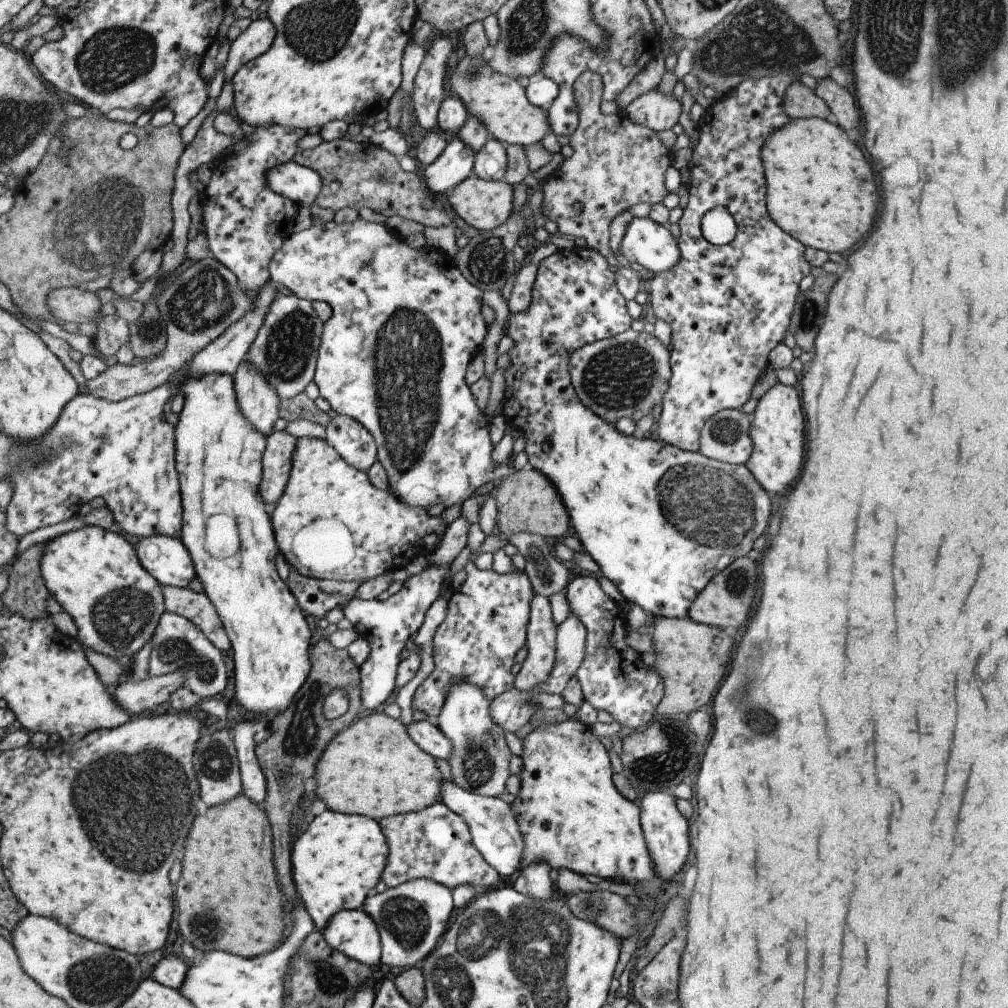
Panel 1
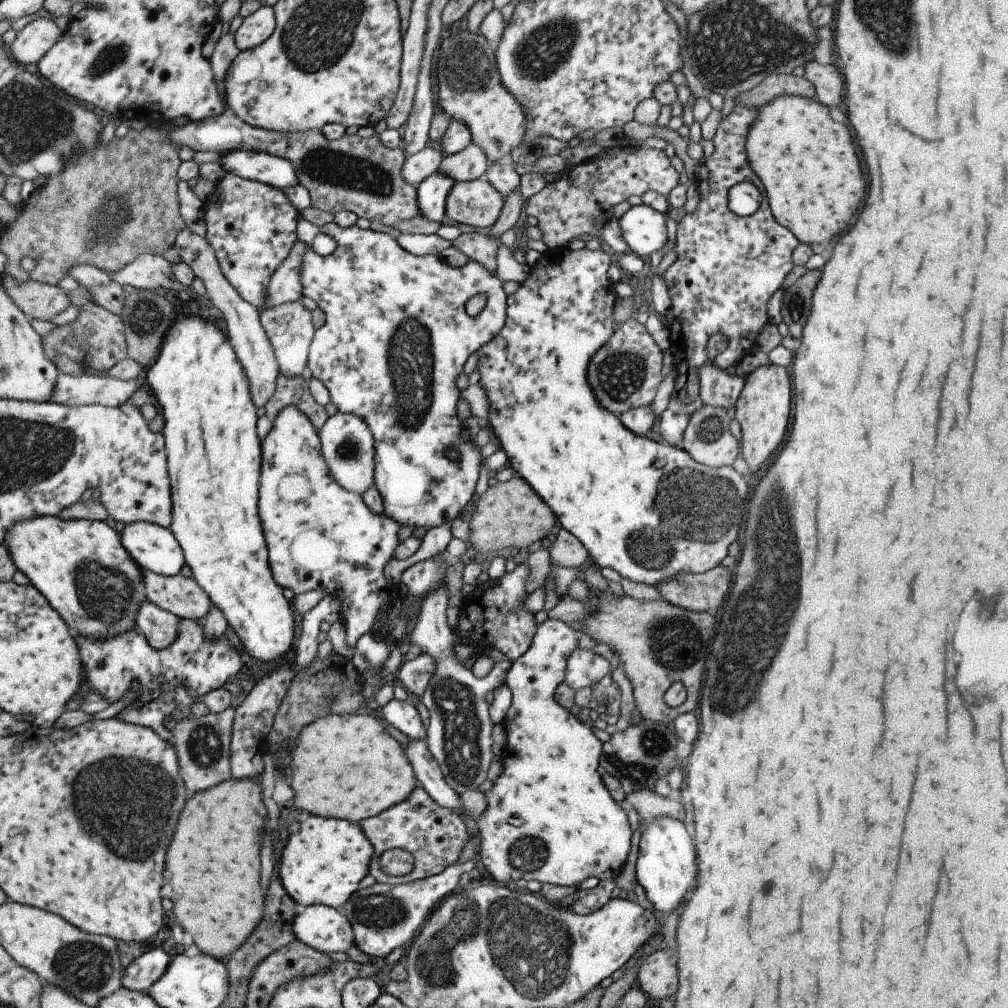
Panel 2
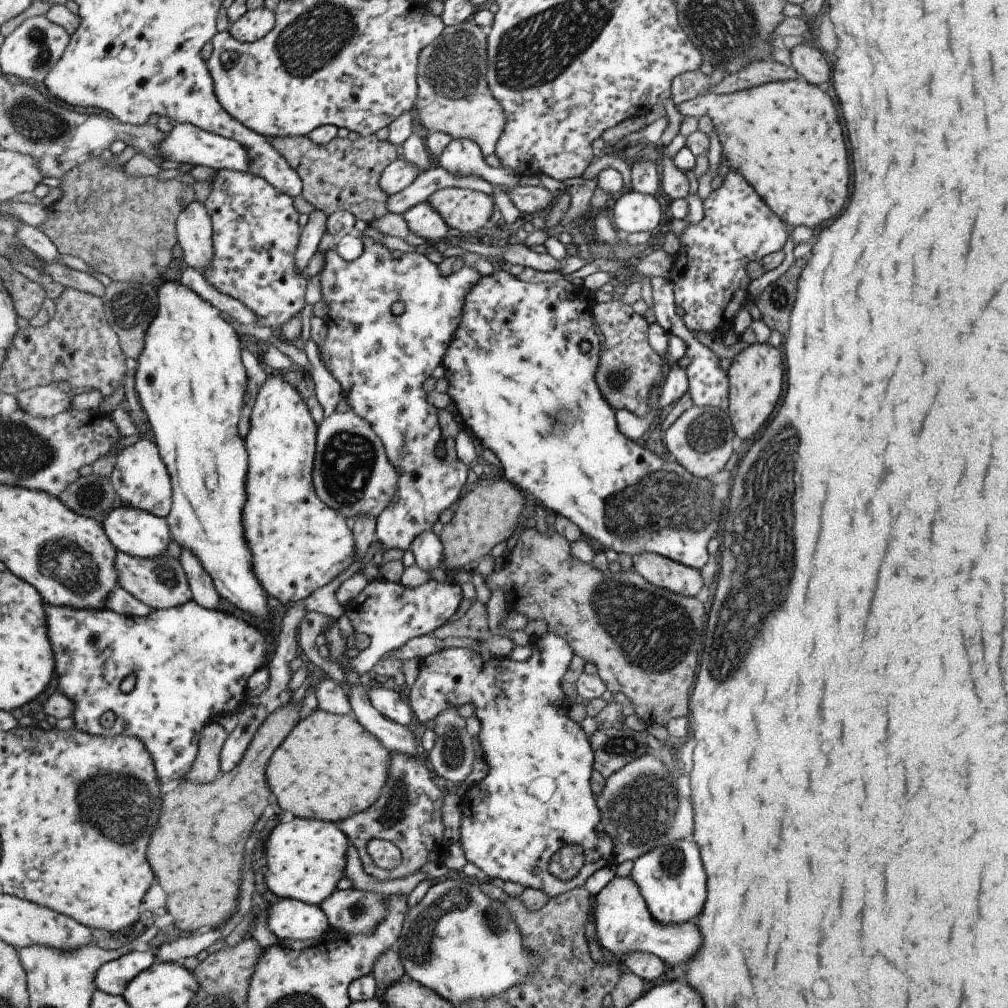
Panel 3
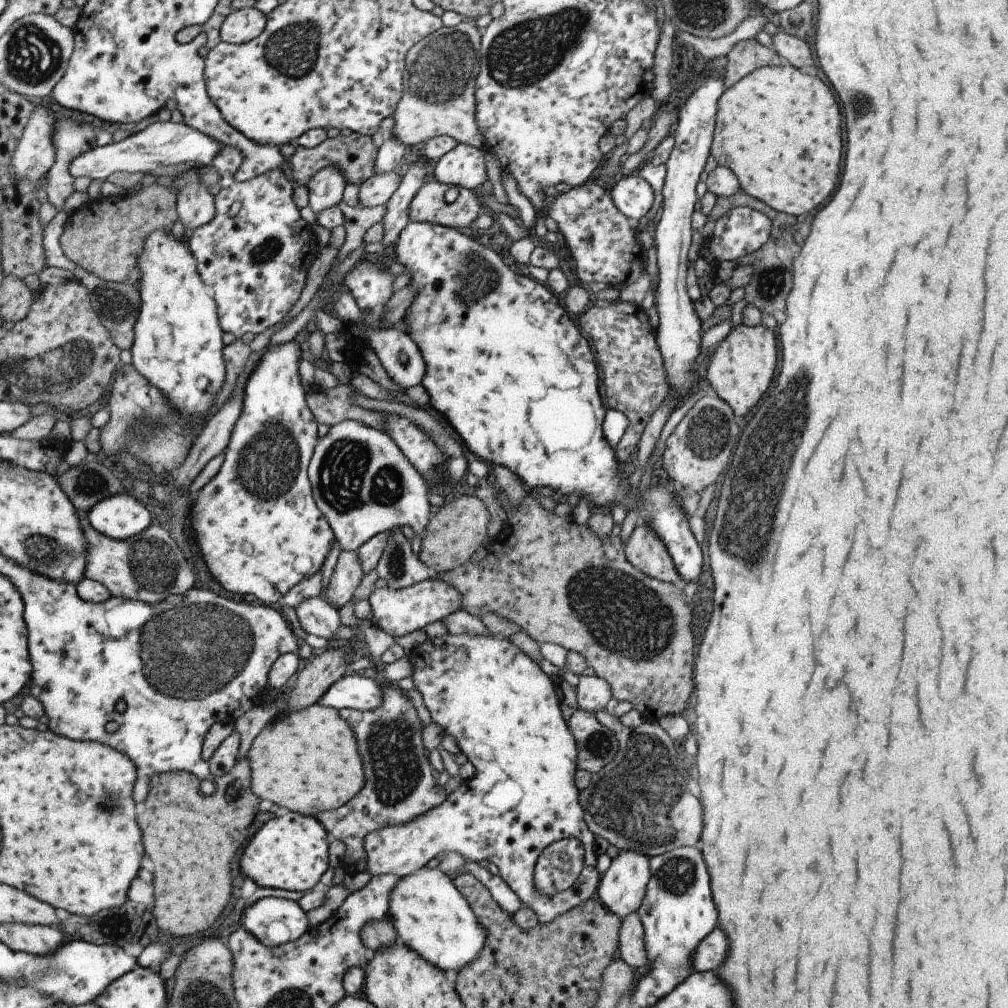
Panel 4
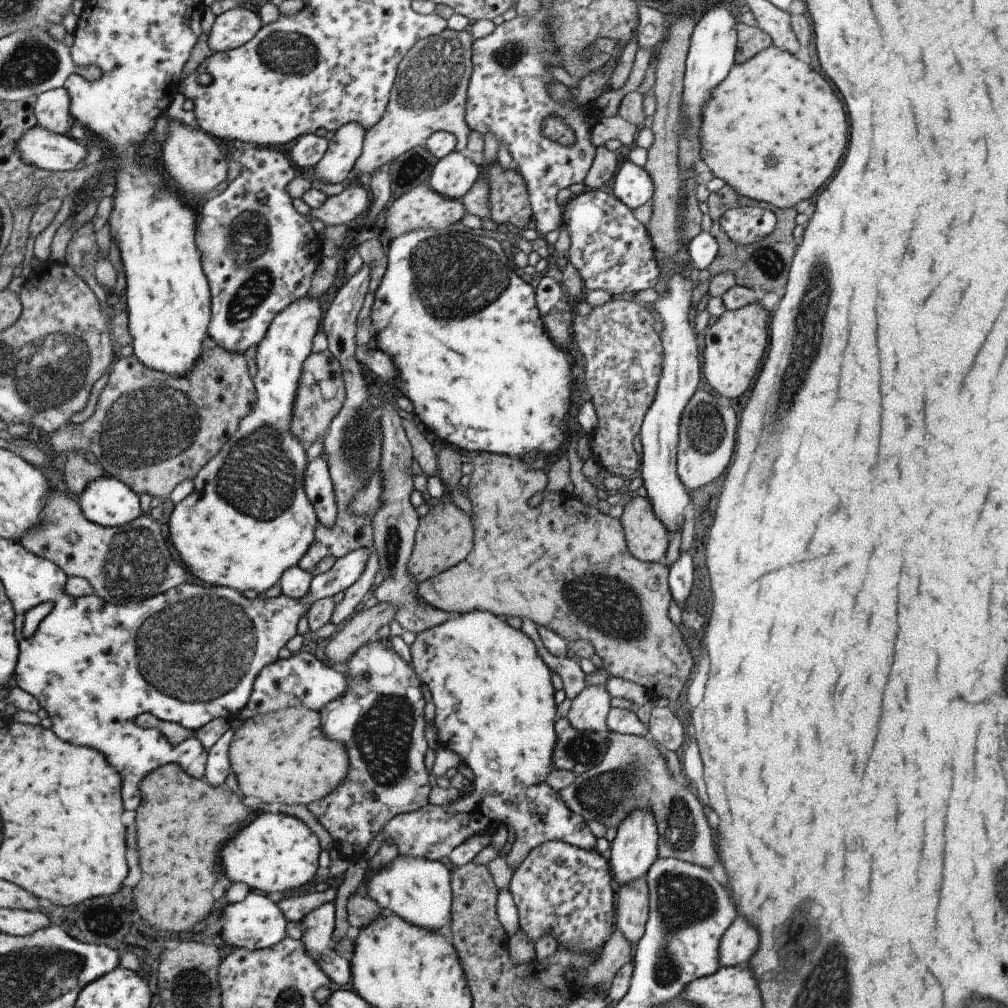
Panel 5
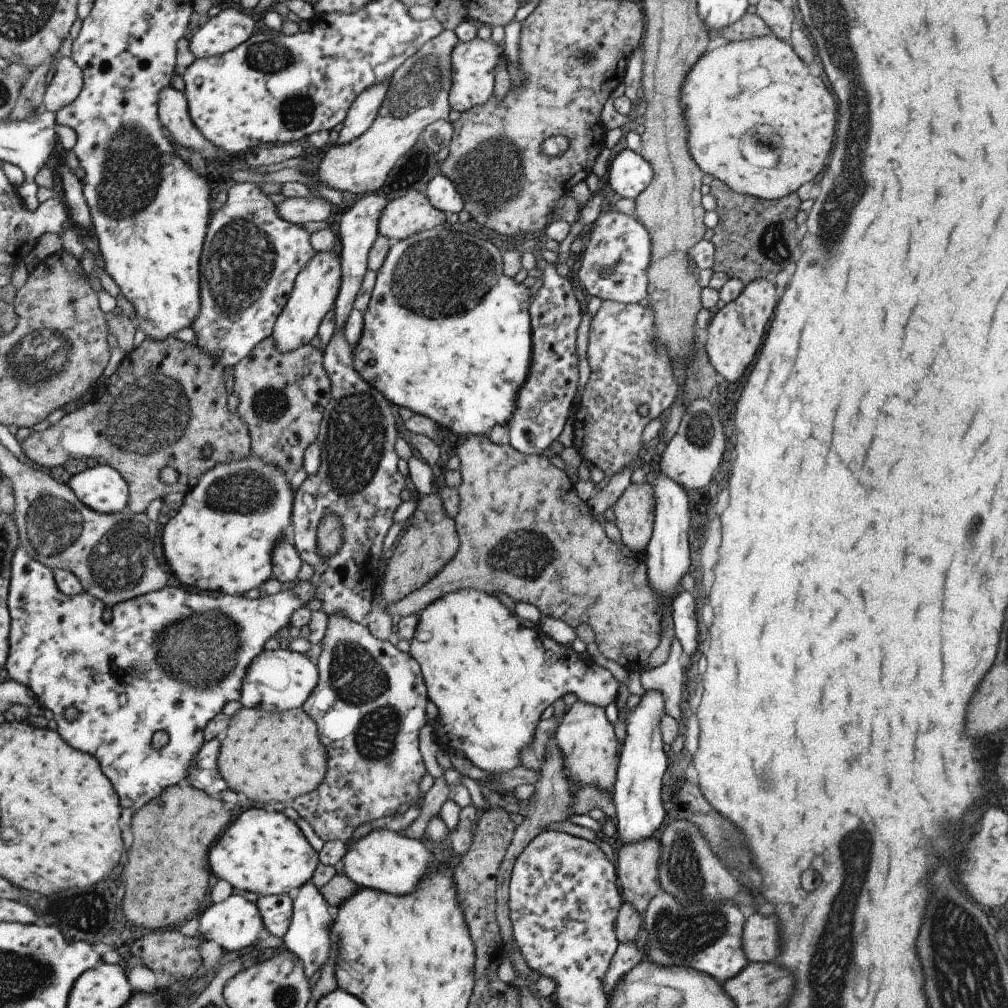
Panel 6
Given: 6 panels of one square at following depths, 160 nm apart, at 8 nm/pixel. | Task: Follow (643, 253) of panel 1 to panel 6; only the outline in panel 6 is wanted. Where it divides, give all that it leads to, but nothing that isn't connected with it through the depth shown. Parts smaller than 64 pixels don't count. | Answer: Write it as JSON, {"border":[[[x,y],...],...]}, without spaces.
{"border":[[[625,147],[606,167],[605,185],[620,198],[635,198],[652,179],[652,166],[635,151]]]}

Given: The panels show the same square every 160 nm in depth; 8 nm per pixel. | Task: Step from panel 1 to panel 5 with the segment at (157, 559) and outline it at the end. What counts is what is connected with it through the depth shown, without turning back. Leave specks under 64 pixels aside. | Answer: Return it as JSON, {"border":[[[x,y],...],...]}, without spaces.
{"border":[[[111,475],[91,480],[78,498],[85,519],[101,528],[123,526],[142,514],[135,492]]]}

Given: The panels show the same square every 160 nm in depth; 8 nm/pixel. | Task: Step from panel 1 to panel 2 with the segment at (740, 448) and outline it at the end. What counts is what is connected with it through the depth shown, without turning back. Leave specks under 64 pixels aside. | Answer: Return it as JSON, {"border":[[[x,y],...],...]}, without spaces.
{"border":[[[703,405],[690,414],[679,447],[701,466],[714,469],[729,466],[738,456],[737,442],[729,432],[729,422],[731,414],[727,414],[727,409]]]}

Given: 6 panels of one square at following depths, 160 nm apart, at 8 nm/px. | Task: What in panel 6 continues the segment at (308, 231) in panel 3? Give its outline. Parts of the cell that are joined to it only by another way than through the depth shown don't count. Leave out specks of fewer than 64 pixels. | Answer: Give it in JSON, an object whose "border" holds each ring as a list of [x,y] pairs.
{"border":[[[387,77],[382,81],[377,81],[371,86],[365,87],[354,98],[342,120],[342,128],[338,132],[336,143],[345,144],[367,130],[384,101],[384,94],[388,90],[390,80],[391,78]]]}

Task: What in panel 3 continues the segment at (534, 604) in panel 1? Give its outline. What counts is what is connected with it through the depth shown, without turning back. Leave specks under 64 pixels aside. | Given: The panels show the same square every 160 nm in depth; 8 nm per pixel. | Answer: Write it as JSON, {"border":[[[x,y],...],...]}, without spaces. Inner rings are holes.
{"border":[[[551,632],[532,636],[529,648],[531,654],[525,662],[491,656],[488,661],[481,662],[479,653],[471,648],[442,648],[419,660],[415,681],[406,691],[408,705],[417,722],[423,723],[448,707],[455,709],[469,702],[473,706],[473,716],[480,724],[476,736],[488,771],[479,782],[466,788],[459,802],[458,842],[466,862],[479,868],[483,878],[500,878],[503,882],[541,890],[550,899],[583,887],[590,874],[602,866],[615,864],[615,860],[612,838],[600,823],[595,795],[588,783],[593,771],[593,755],[587,730],[568,718],[567,698],[560,687],[562,674],[574,654],[563,637]],[[573,843],[583,849],[583,866],[568,881],[557,880],[547,870],[550,856],[563,845]]]}

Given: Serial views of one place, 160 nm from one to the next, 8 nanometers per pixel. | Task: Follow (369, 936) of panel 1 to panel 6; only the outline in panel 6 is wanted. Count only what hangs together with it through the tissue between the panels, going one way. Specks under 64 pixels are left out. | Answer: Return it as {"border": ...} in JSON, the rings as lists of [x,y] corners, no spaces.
{"border":[[[231,894],[219,904],[207,906],[199,916],[199,932],[203,938],[217,942],[226,951],[245,951],[257,944],[261,938],[267,935],[262,926],[262,920],[253,903],[246,901],[242,896]]]}

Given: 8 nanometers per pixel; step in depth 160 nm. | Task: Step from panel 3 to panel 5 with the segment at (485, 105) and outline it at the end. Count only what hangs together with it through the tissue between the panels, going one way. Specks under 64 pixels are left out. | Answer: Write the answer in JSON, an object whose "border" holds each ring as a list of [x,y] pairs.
{"border":[[[445,28],[436,36],[415,42],[414,46],[407,50],[397,66],[393,88],[391,88],[383,118],[377,122],[376,126],[371,126],[371,128],[367,128],[367,132],[364,132],[361,154],[353,164],[353,177],[357,176],[362,182],[364,177],[371,176],[379,168],[389,167],[391,162],[401,154],[422,145],[430,135],[439,131],[453,134],[456,140],[455,152],[466,152],[469,126],[465,122],[465,98],[467,98],[467,84],[469,84],[471,70],[473,70],[471,44],[473,44],[473,36],[469,34],[468,30],[456,32]]]}

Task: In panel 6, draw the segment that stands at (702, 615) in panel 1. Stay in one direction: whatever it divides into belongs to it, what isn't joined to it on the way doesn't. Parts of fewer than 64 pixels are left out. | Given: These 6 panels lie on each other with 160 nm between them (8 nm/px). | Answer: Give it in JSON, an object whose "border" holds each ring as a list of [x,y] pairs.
{"border":[[[648,477],[644,482],[630,483],[614,502],[612,508],[615,526],[619,530],[622,544],[630,551],[643,553],[652,533],[654,511],[654,494]]]}

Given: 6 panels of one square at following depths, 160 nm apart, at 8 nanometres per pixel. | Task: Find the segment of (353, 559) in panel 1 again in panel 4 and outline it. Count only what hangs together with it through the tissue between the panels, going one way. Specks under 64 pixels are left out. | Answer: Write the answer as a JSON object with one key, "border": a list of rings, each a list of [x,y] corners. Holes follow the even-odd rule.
{"border":[[[293,339],[279,346],[271,346],[265,350],[265,354],[259,358],[259,362],[255,364],[255,370],[251,370],[251,376],[245,380],[245,392],[243,392],[243,408],[239,418],[233,424],[229,444],[227,444],[227,456],[223,452],[223,464],[219,468],[219,472],[215,474],[215,480],[211,478],[197,494],[191,506],[191,514],[189,514],[189,522],[191,528],[195,532],[195,542],[199,546],[199,554],[209,570],[209,574],[219,580],[219,584],[229,590],[229,592],[238,595],[251,594],[255,597],[256,602],[264,602],[265,604],[273,604],[281,602],[282,597],[287,594],[287,590],[291,590],[299,580],[305,580],[307,576],[315,576],[315,572],[321,571],[323,558],[327,556],[327,552],[331,550],[331,546],[336,543],[335,536],[331,526],[327,524],[327,520],[322,516],[321,512],[315,507],[312,500],[312,492],[307,478],[307,466],[311,459],[315,444],[317,443],[317,424],[313,414],[307,407],[303,388],[299,382],[298,363],[302,358],[299,344]],[[428,578],[405,588],[391,589],[385,587],[374,589],[367,600],[372,613],[372,617],[369,619],[370,624],[379,628],[391,638],[422,630],[424,626],[440,621],[447,614],[453,614],[455,610],[462,610],[458,590],[455,590],[449,584],[445,584],[443,580],[434,578]]]}

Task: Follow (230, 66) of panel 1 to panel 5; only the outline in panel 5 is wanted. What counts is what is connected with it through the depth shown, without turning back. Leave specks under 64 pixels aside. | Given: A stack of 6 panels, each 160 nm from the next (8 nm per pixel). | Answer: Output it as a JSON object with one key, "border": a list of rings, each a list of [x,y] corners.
{"border":[[[243,6],[227,10],[215,18],[207,34],[211,53],[223,53],[246,44],[261,28],[258,14]]]}

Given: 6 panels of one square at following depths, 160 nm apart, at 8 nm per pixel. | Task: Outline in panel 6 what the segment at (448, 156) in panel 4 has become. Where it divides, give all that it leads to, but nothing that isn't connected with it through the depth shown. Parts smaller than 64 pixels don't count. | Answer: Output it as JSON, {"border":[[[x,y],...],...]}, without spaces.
{"border":[[[439,172],[428,180],[423,193],[431,206],[446,214],[457,214],[463,208],[462,198],[453,183]]]}

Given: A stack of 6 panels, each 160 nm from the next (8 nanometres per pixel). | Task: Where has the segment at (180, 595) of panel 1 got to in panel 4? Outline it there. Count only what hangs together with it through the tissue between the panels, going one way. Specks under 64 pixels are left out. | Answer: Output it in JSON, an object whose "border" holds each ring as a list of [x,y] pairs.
{"border":[[[85,518],[79,520],[79,526],[83,528],[83,538],[87,544],[83,576],[103,584],[113,597],[156,604],[167,596],[184,594],[193,587],[195,578],[191,572],[192,566],[187,558],[183,558],[165,526],[151,524],[127,540],[113,540],[98,534]]]}

